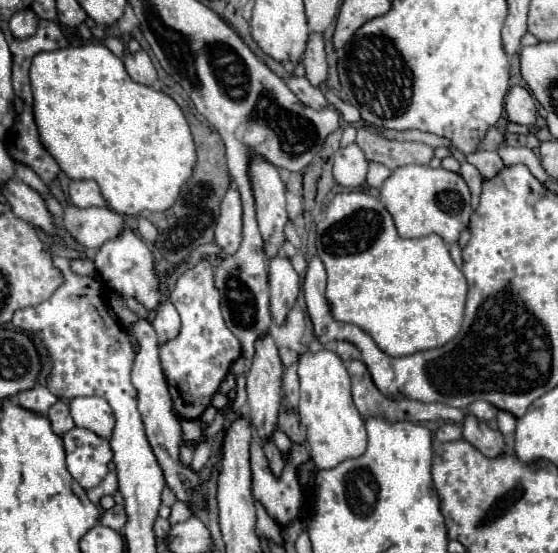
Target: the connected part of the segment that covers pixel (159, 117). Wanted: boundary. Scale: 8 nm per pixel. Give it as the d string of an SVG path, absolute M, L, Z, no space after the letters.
M77 45L35 55L31 63L31 89L35 97L35 123L43 147L71 179L97 181L107 205L115 213L137 217L141 211L167 211L177 201L181 187L193 175L197 163L185 115L163 91L131 81L123 61L105 45Z

